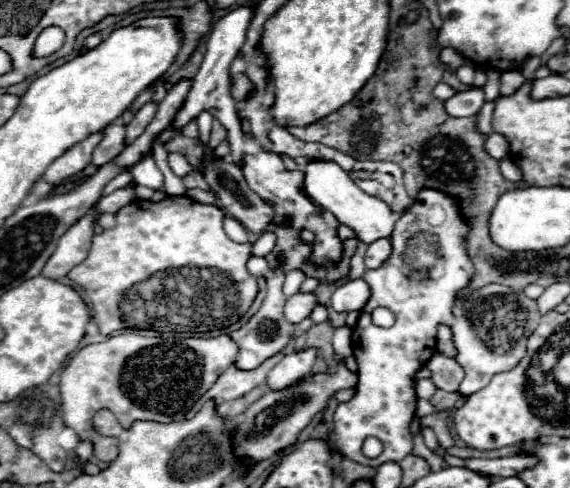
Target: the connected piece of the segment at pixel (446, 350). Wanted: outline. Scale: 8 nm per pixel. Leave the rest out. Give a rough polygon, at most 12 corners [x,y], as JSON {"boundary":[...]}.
{"boundary":[[446,324],[438,328],[438,352],[456,354],[452,332]]}

